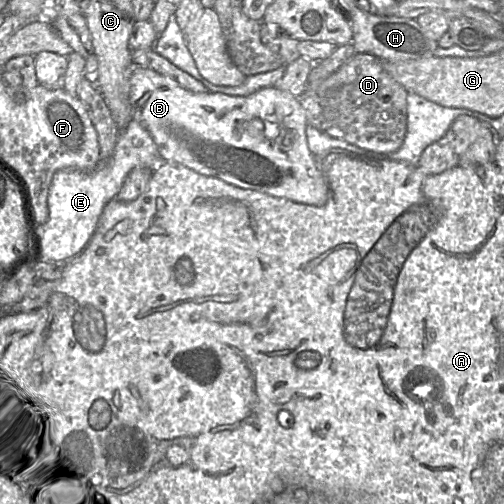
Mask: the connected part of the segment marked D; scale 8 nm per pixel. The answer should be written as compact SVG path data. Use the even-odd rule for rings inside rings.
M357 52L325 79L316 92L306 89L298 98L306 113L307 125L360 148L377 153L390 153L398 150L405 138L407 95L405 88L385 71L381 59L369 53Z

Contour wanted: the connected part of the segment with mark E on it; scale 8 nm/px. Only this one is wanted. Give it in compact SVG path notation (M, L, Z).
M136 120L119 132L112 156L93 171L59 170L52 179L48 195L49 217L44 225L39 225L42 263L67 262L78 256L91 240L105 206L116 199L127 175L137 167L154 168L161 160L156 143L151 134Z

